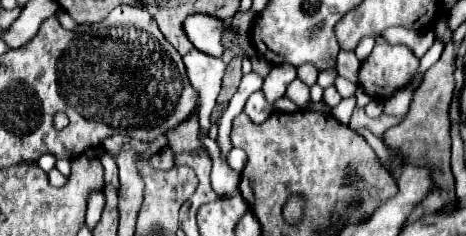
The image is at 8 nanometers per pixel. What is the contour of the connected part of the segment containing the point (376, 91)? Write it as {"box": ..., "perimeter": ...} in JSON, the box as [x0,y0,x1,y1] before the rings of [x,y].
{"box":[358,37,418,103],"perimeter":[[[378,37],[372,55],[360,65],[358,75],[360,75],[360,85],[364,87],[364,91],[374,101],[386,103],[398,89],[402,89],[410,83],[416,69],[418,69],[418,59],[414,57],[414,53],[406,45],[388,45],[382,37]]]}

